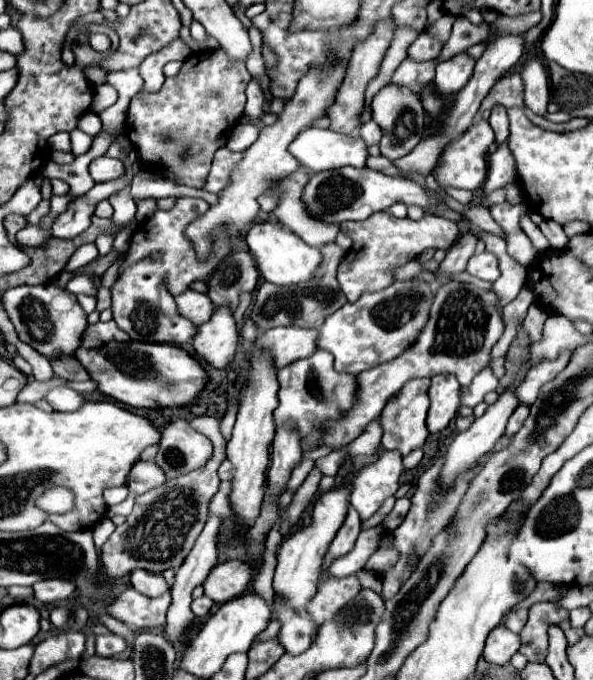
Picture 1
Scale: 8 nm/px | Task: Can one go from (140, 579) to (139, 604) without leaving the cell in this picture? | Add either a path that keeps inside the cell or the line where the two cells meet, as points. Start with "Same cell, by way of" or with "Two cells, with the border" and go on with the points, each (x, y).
Two cells, with the border (129, 586), (135, 588), (139, 593), (142, 593), (143, 595), (152, 598), (157, 598), (163, 596), (165, 593), (170, 592)

